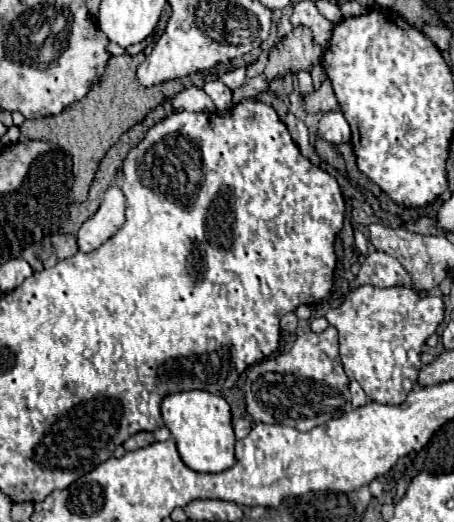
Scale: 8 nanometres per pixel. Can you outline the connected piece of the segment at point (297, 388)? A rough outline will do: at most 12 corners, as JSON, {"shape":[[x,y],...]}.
{"shape":[[338,331],[250,367],[246,411],[310,431],[352,409]]}

